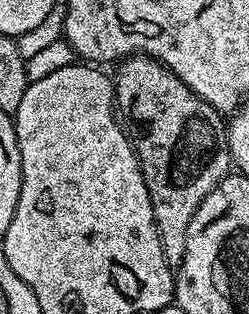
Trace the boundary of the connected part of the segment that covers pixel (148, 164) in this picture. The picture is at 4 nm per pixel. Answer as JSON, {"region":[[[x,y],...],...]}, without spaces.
{"region":[[[145,54],[126,56],[117,63],[116,69],[118,69],[118,71],[113,71],[112,74],[116,110],[123,119],[125,119],[124,117],[127,118],[127,122],[124,122],[124,129],[126,133],[129,134],[130,140],[134,144],[134,153],[138,156],[138,163],[142,169],[146,187],[148,188],[148,196],[152,200],[152,212],[156,220],[160,244],[164,248],[164,260],[170,267],[176,268],[184,260],[184,244],[188,236],[188,224],[192,224],[192,216],[196,212],[196,208],[200,208],[204,196],[208,196],[208,192],[212,192],[212,188],[219,186],[223,178],[231,173],[232,163],[230,161],[230,149],[228,148],[228,140],[226,139],[226,127],[228,122],[223,115],[219,114],[216,108],[212,108],[212,104],[200,100],[200,96],[196,96],[196,92],[192,92],[192,88],[188,88],[188,84],[184,84],[184,80],[180,80],[176,77],[168,67],[162,65],[161,62],[157,62],[155,58],[147,58]]]}

